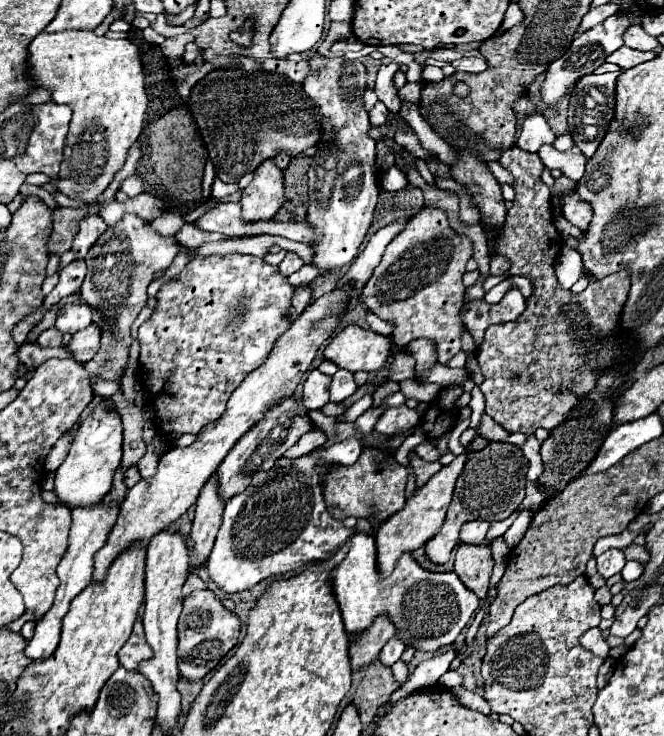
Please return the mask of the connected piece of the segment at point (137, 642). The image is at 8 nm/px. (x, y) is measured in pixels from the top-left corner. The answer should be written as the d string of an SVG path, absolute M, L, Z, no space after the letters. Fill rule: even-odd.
M138 619L134 623L134 631L128 637L128 641L124 643L124 647L118 653L120 657L120 665L126 669L136 669L136 665L144 659L144 657L152 657L152 649L148 649L146 637L144 637L144 629L142 629L142 621Z

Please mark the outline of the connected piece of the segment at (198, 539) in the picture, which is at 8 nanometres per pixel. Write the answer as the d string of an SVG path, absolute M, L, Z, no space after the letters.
M216 475L204 485L198 501L196 501L196 515L190 529L190 543L192 543L192 557L196 563L204 565L214 545L214 537L220 527L220 517L224 511L224 503L216 497Z

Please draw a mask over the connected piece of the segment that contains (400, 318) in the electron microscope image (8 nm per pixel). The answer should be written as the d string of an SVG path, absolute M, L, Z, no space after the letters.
M424 207L406 223L406 227L386 247L380 265L374 269L370 281L362 289L362 303L380 319L394 325L392 341L398 347L404 349L410 341L420 337L430 339L434 341L438 363L448 365L448 361L460 351L460 331L462 331L460 309L464 305L464 291L466 291L462 275L464 275L464 265L470 257L472 257L472 241L468 237L456 235L456 231L448 225L448 217L444 211Z

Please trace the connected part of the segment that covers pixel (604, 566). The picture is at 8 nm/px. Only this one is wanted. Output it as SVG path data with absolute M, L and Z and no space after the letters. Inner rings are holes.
M608 549L600 557L596 557L596 561L598 561L598 573L604 579L608 579L608 577L612 577L612 575L616 575L616 573L622 571L626 557L624 557L622 549Z

